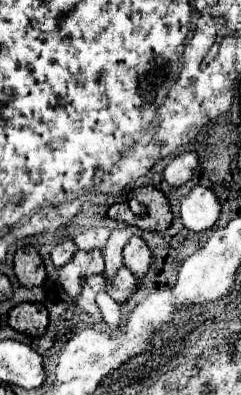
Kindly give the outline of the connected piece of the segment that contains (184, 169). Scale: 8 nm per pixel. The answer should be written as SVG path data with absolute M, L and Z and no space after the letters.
M194 151L184 153L180 157L176 157L164 171L164 179L168 185L172 187L182 187L186 181L192 179L194 171L198 167L198 155Z

